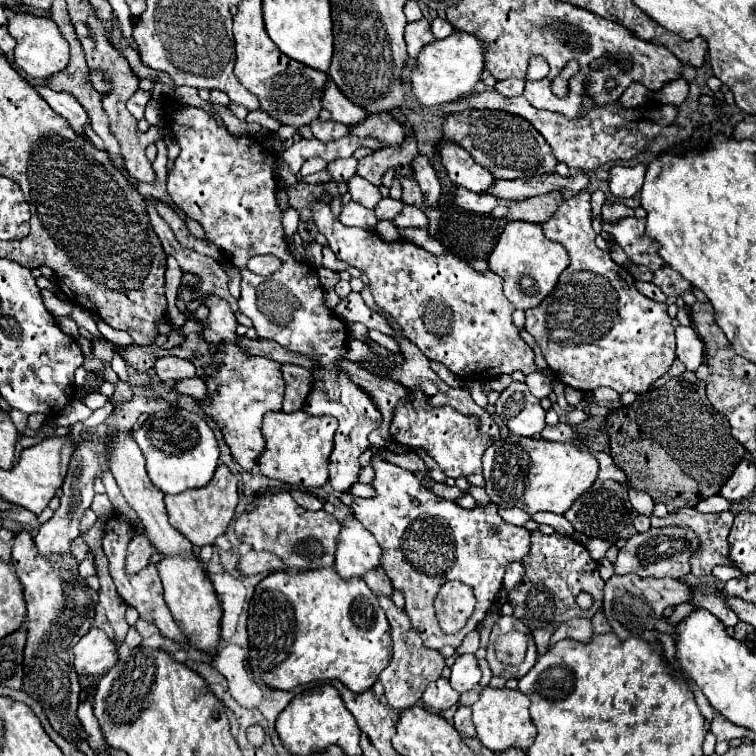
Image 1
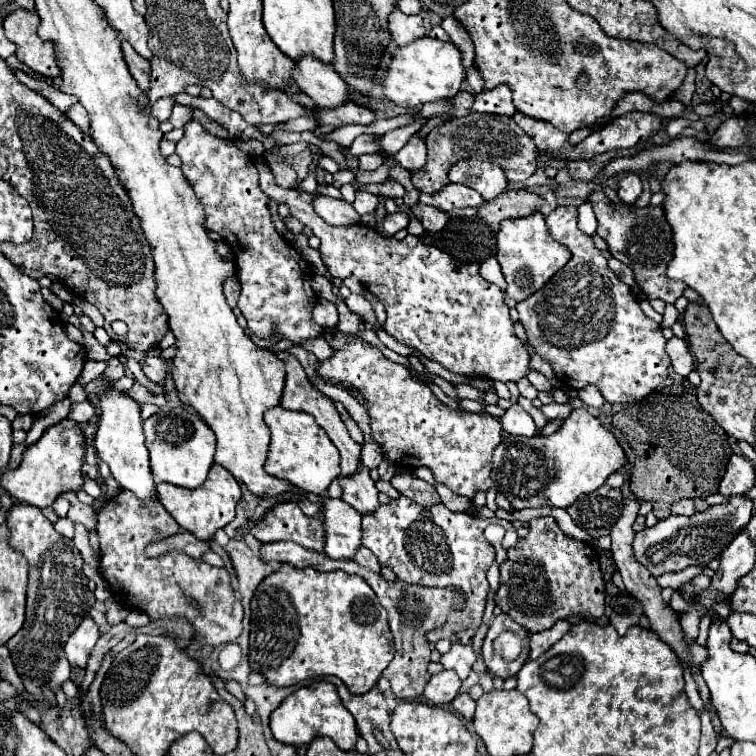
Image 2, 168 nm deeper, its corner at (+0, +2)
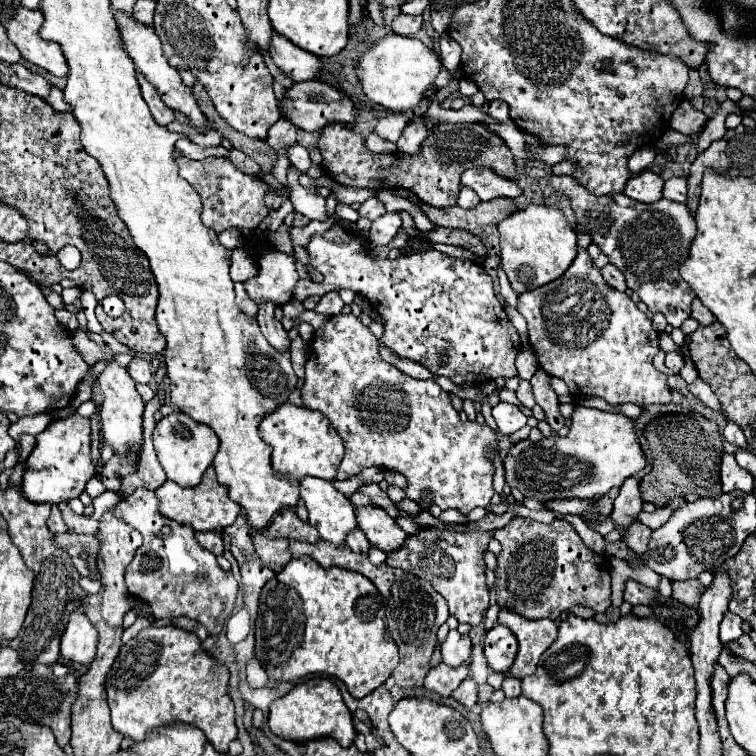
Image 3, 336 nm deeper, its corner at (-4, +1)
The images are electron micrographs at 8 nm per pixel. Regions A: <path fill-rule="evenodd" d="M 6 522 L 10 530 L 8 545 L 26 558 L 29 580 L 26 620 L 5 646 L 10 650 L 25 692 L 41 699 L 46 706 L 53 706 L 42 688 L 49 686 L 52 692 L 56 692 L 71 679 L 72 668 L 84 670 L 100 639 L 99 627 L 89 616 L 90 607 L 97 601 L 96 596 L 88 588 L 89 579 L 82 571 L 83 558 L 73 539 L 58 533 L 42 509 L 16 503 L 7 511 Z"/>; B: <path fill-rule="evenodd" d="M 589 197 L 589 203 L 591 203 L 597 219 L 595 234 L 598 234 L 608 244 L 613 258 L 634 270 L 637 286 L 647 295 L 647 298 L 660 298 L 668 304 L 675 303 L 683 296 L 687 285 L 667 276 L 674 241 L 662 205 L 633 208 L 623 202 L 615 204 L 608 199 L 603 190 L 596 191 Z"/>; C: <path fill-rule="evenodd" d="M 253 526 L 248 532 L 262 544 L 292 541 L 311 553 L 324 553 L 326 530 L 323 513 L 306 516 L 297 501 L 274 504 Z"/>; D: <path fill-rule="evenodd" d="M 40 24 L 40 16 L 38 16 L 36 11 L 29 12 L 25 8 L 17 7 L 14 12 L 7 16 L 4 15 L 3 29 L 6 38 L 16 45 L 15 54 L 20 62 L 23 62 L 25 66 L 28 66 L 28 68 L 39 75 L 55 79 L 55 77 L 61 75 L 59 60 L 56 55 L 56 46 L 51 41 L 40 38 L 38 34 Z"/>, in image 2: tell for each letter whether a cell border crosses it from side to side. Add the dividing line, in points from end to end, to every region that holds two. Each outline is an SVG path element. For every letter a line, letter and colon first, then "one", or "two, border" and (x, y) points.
A: two, border (88, 614), (67, 638), (63, 646), (65, 657), (72, 667)
B: one
C: one
D: one

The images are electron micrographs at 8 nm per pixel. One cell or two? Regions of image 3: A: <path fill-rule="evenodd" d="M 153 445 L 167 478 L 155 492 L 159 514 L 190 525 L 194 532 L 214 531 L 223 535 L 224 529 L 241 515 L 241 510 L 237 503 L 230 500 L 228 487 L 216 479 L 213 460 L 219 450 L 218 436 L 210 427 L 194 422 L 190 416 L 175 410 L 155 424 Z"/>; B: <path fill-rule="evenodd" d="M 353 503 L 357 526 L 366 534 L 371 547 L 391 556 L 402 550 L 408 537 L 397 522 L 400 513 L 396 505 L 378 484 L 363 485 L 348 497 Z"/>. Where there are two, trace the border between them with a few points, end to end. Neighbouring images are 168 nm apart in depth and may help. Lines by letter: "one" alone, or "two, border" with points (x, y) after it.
A: two, border (212, 466), (203, 473), (199, 481), (193, 486), (182, 486), (173, 480), (167, 480)
B: two, border (355, 508), (362, 505), (377, 506), (395, 519)

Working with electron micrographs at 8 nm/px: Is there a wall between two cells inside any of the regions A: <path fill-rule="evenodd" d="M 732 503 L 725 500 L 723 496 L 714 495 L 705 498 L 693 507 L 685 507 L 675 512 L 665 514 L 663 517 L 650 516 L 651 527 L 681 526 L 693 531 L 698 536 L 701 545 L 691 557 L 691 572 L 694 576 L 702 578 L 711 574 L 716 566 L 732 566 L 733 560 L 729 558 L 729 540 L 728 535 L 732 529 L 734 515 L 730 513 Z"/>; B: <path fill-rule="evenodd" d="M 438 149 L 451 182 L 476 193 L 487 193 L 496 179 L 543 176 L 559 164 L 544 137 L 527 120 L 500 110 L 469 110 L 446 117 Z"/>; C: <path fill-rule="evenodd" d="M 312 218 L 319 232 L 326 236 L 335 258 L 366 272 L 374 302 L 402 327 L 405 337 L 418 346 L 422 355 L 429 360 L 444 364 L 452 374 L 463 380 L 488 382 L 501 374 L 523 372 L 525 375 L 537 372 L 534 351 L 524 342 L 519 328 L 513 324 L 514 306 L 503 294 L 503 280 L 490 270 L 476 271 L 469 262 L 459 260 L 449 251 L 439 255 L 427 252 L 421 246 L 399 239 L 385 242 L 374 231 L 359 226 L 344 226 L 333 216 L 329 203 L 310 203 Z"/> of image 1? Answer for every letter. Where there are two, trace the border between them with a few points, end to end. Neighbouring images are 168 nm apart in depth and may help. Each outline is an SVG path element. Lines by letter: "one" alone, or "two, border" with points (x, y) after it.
A: two, border (693, 508), (707, 513), (716, 513), (722, 510), (728, 511)
B: two, border (441, 141), (458, 143), (478, 163), (486, 167), (497, 178)
C: one

